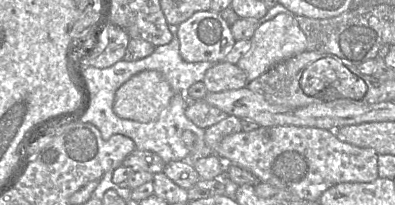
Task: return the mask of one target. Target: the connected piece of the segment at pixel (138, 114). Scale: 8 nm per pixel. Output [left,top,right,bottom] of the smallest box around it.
[113,70,174,123]

